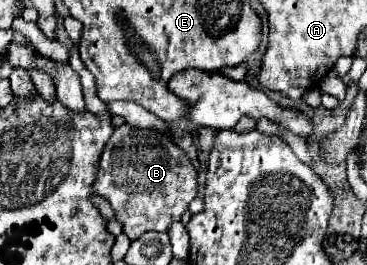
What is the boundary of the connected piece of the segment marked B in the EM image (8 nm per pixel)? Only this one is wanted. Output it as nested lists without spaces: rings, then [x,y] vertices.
[[[121,125],[103,149],[93,189],[111,203],[123,223],[123,233],[133,241],[147,231],[167,231],[171,223],[181,221],[181,215],[197,197],[197,185],[193,163],[171,137],[153,129]]]

